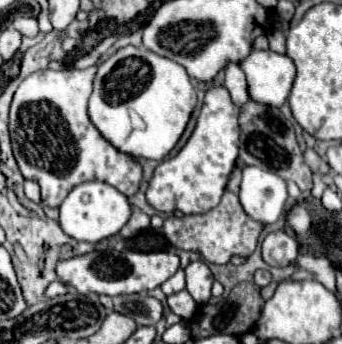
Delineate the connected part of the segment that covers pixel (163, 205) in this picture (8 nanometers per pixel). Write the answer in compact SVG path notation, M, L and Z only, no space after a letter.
M211 87L205 95L197 127L185 147L171 159L157 165L147 187L147 201L163 213L207 213L219 205L229 173L235 167L239 143L239 125L235 105L225 87Z

